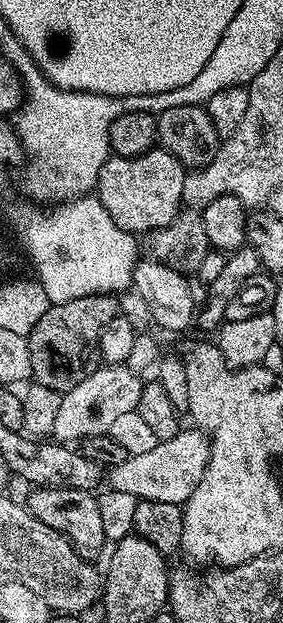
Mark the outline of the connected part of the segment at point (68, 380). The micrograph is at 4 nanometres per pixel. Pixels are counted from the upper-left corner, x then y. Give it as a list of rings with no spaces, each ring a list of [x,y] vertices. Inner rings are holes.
[[[92,293],[50,304],[49,310],[28,335],[32,380],[62,394],[71,391],[71,387],[79,387],[87,375],[94,373],[102,364],[99,335],[103,335],[103,327],[118,316],[117,300],[108,293]]]

